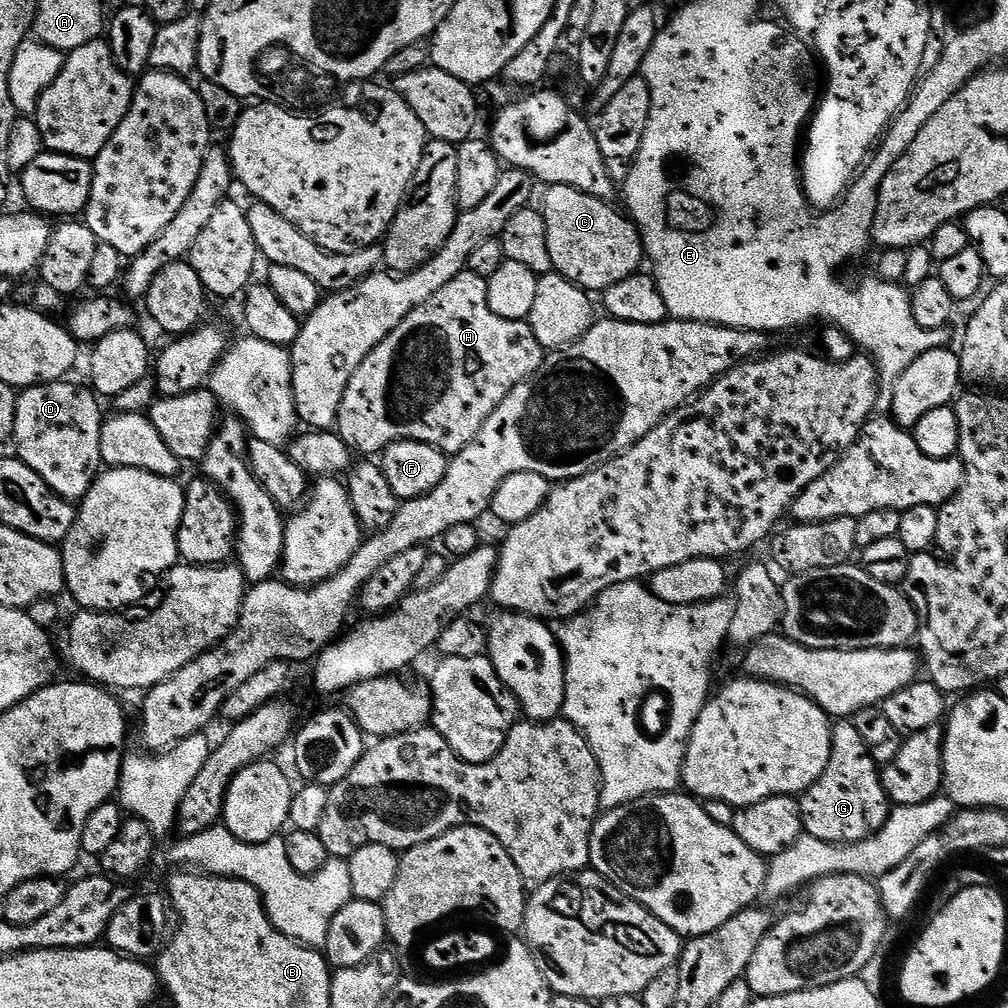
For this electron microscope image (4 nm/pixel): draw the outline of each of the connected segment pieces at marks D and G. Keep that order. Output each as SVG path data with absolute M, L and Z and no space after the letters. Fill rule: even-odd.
M63 379L53 384L39 384L25 388L17 395L12 440L16 444L15 455L30 466L30 470L38 473L48 483L50 490L57 492L63 500L79 502L92 489L93 482L102 471L100 451L105 417L100 416L101 401L91 387L79 388L76 384L68 383L72 382Z
M850 722L837 723L832 729L830 762L826 762L822 778L799 797L805 833L831 844L856 844L882 830L888 820L890 801L880 773L858 730Z

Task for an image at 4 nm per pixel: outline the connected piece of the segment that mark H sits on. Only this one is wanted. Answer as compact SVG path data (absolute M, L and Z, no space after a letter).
M466 270L462 274L458 274L458 278L446 282L446 286L442 286L442 290L438 290L438 294L434 294L434 298L426 298L426 302L422 306L418 306L410 314L406 314L404 321L365 358L362 366L358 366L358 370L354 370L354 374L346 386L346 394L342 398L335 431L344 439L348 448L357 453L364 452L360 454L383 453L385 448L389 448L391 444L397 444L399 440L417 440L423 444L434 446L445 454L461 452L476 437L478 430L482 430L486 418L490 418L490 414L494 414L494 410L498 410L500 403L519 384L535 376L540 367L544 365L545 355L546 350L538 342L538 338L534 338L534 330L529 326L528 321L498 318L498 314L494 314L494 310L490 310L488 305L488 281L483 280L478 274Z

